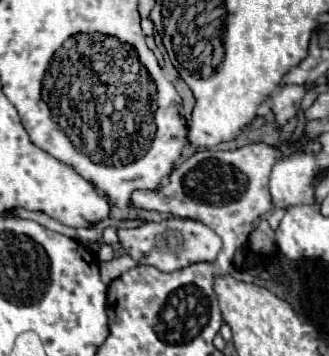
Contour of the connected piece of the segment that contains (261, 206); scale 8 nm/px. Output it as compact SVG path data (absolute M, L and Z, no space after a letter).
M251 143L235 151L199 149L183 165L175 167L171 175L153 191L133 191L131 203L137 209L157 211L173 217L189 217L211 227L221 239L223 247L217 257L217 273L227 275L233 265L237 249L245 247L253 223L271 211L269 173L279 157L289 155L297 145L289 143L285 149L275 149L263 143Z

